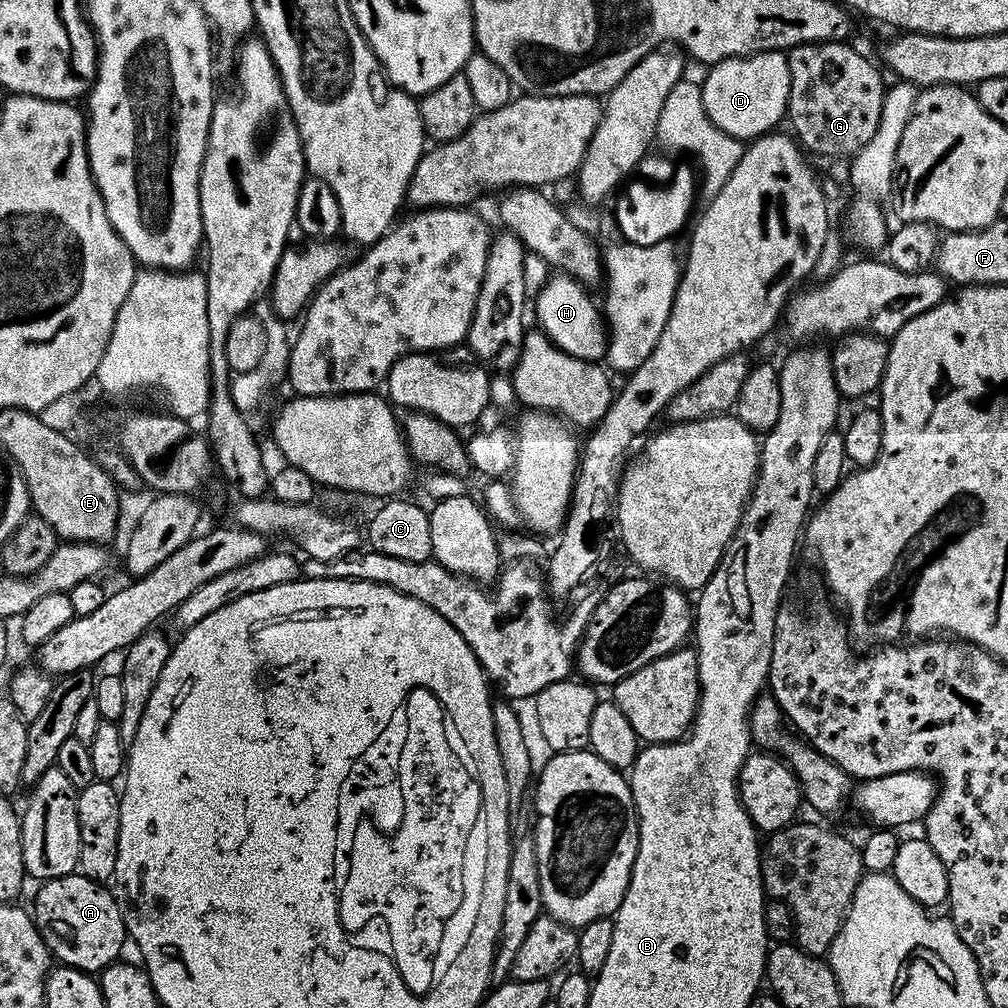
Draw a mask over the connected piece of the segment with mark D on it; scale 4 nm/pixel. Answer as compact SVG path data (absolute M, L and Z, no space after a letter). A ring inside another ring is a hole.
M756 52L752 56L732 56L711 65L701 90L702 102L710 122L719 130L743 142L751 142L757 136L771 133L779 120L785 119L790 98L790 66L787 55L783 52Z

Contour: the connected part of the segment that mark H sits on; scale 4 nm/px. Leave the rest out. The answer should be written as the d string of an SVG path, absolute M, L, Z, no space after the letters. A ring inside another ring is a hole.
M552 274L540 293L535 293L536 320L539 331L547 334L559 348L574 358L600 362L608 351L606 321L601 309L588 297L589 289L573 276Z

